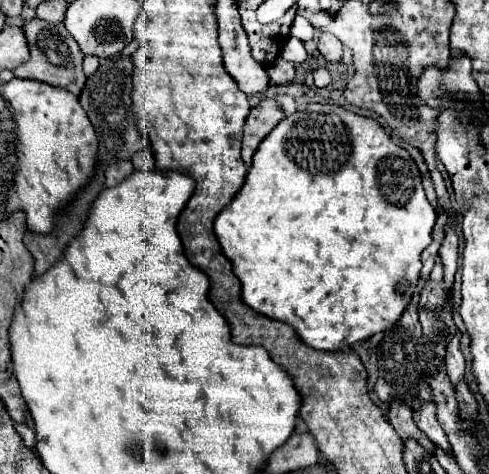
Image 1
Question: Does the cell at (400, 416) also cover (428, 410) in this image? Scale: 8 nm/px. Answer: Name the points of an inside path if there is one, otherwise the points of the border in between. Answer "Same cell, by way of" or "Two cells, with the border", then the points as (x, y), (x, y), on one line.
Two cells, with the border (414, 411), (414, 421), (418, 429), (435, 446)

